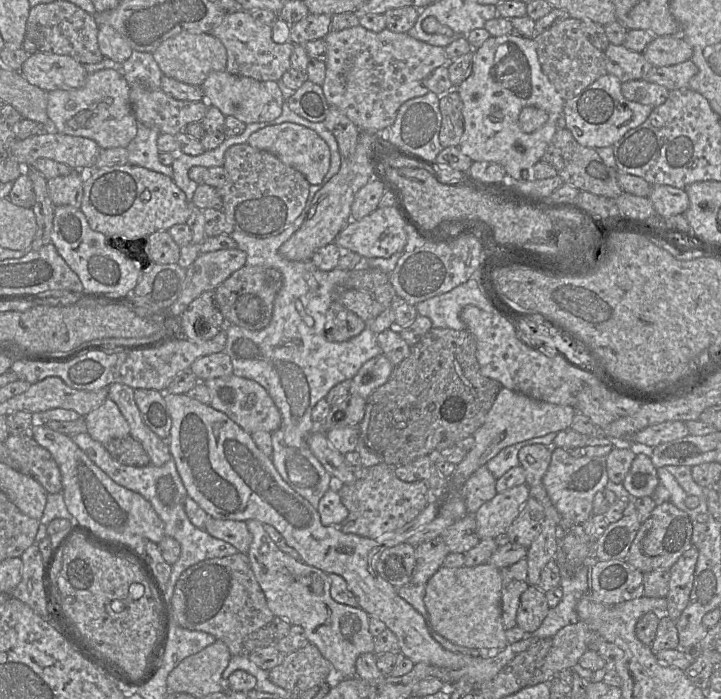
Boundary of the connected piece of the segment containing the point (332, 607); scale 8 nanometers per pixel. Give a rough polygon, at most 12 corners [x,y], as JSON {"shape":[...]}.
{"shape":[[255,519],[247,556],[271,612],[304,629],[336,679],[374,652],[369,615],[281,551]]}

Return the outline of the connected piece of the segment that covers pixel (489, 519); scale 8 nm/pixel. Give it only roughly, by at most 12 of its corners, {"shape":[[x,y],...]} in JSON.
{"shape":[[527,484],[497,493],[474,514],[480,539],[505,539]]}

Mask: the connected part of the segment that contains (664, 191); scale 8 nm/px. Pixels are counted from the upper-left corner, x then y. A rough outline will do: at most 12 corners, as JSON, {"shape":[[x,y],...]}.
{"shape":[[654,185],[649,199],[665,218],[684,214],[686,191]]}

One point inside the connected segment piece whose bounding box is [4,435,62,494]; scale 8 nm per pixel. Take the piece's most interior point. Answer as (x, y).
(34, 460)

